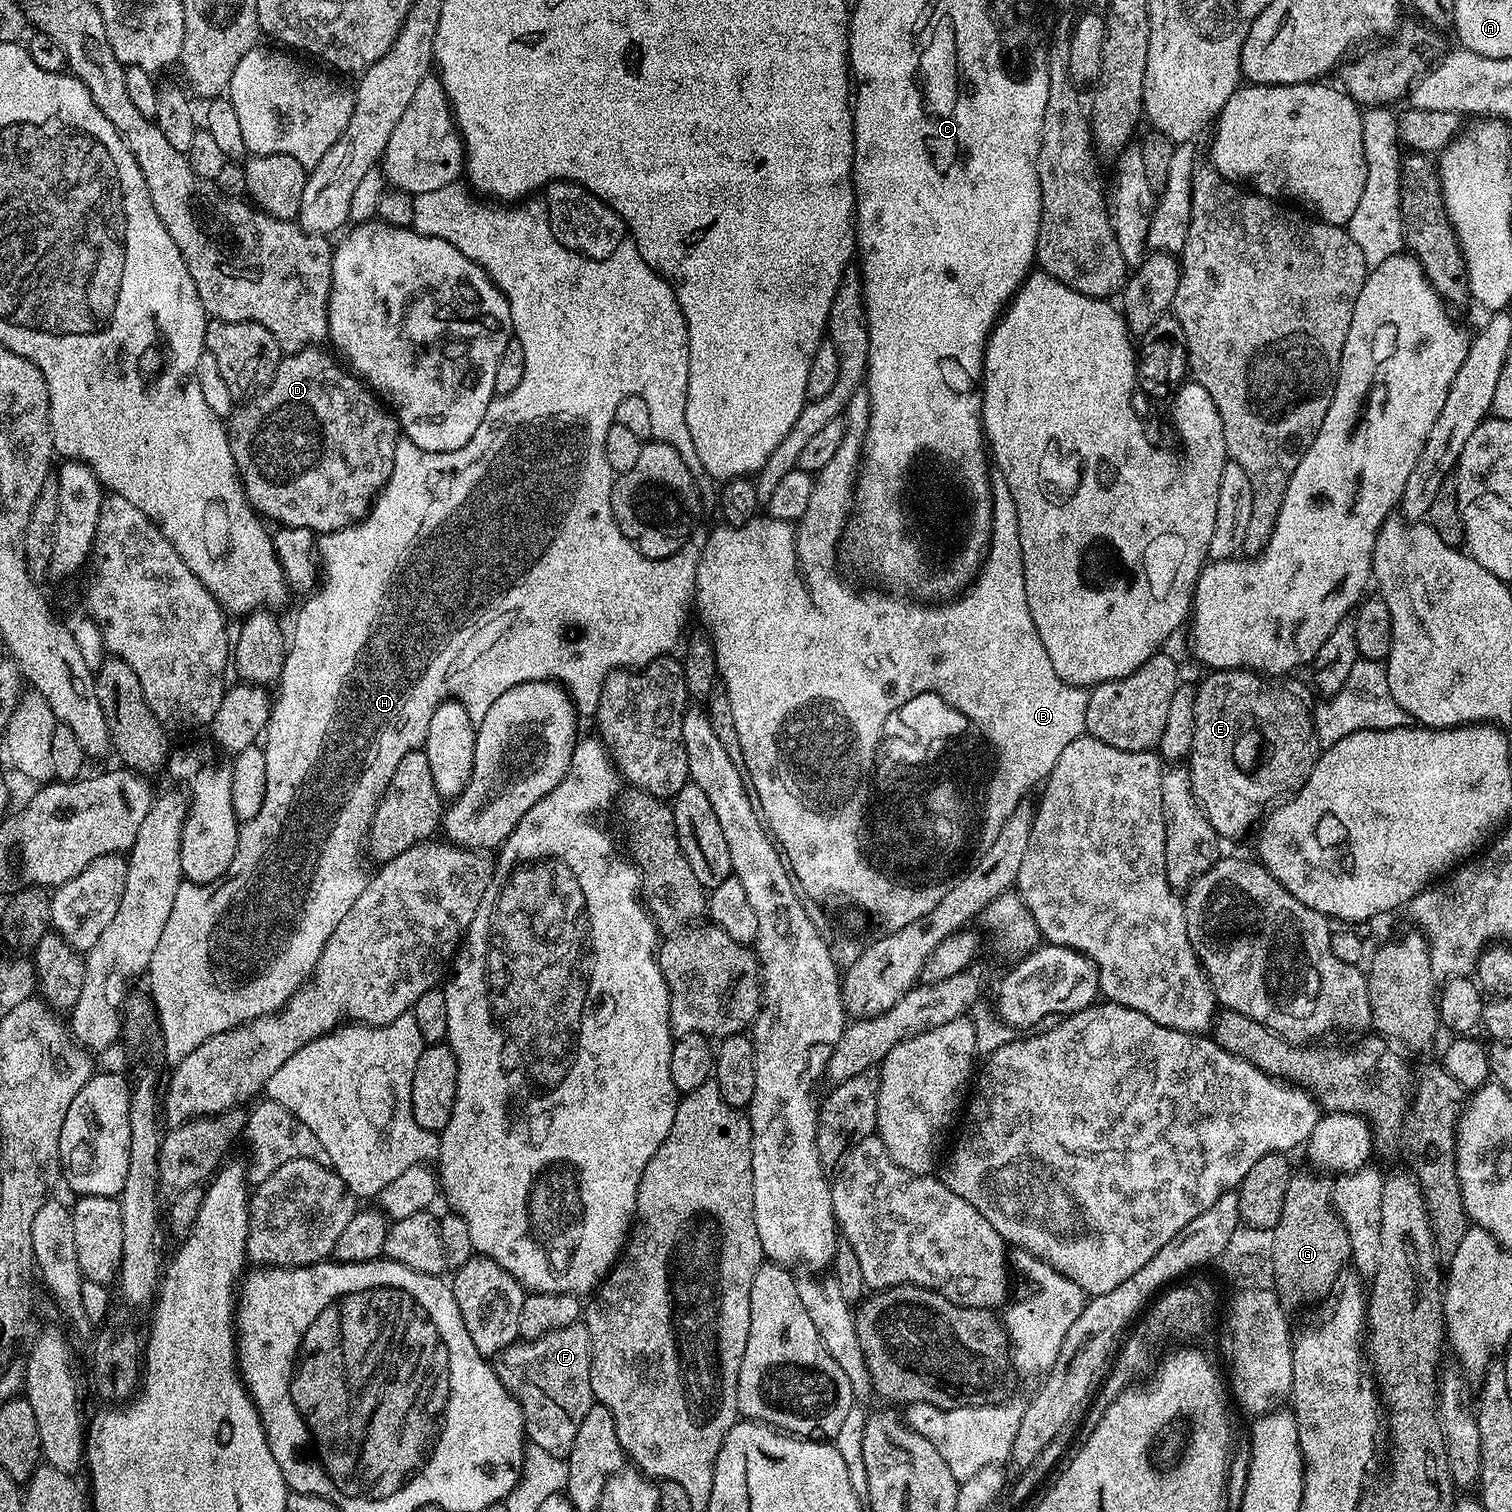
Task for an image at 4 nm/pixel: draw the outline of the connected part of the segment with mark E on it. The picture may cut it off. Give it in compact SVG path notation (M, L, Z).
M1239 668L1227 670L1212 670L1207 673L1208 677L1199 682L1196 688L1196 704L1194 706L1194 736L1192 750L1187 756L1186 767L1190 774L1190 782L1194 790L1194 798L1200 803L1200 809L1206 814L1210 826L1215 830L1217 837L1228 840L1236 840L1244 836L1248 831L1255 829L1261 823L1262 817L1277 802L1283 801L1289 794L1295 793L1308 780L1308 775L1314 770L1318 755L1316 742L1316 725L1314 712L1308 709L1308 700L1304 692L1296 684L1284 684L1288 682L1269 682L1265 677L1251 671Z

